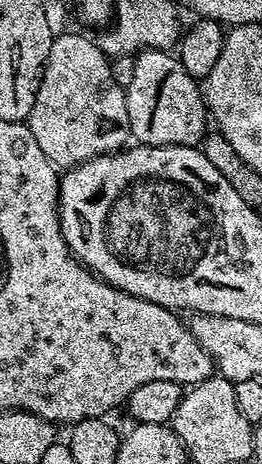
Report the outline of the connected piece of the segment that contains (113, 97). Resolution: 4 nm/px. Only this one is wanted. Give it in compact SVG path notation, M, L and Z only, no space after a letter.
M61 33L54 37L51 52L45 61L45 71L41 74L39 92L35 96L35 104L27 119L31 136L35 136L39 148L43 148L43 156L47 156L47 160L51 160L54 166L58 168L77 166L81 162L104 154L115 154L130 145L125 87L115 84L115 76L111 76L109 64L110 59L99 50L92 37L84 38L81 34Z

